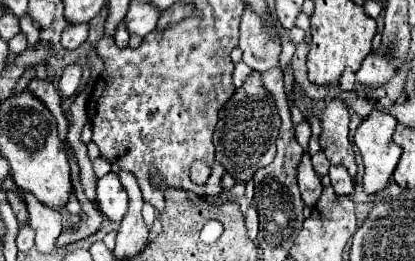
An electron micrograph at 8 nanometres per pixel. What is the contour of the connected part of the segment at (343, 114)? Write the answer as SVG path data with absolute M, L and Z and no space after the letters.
M332 99L326 109L320 115L322 121L322 133L320 133L320 145L330 163L334 165L344 165L352 179L356 177L356 155L348 139L348 125L350 125L350 115L348 107L342 99Z

